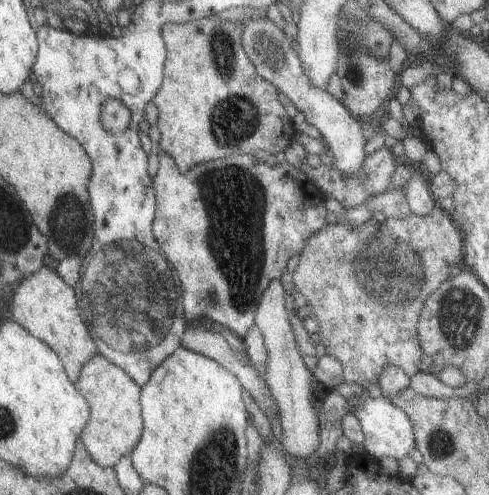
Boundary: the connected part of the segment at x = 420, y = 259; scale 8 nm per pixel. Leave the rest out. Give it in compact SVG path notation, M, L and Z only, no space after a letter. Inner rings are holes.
M435 204L435 208L427 214L427 216L417 216L417 214L409 214L403 220L395 220L395 218L385 218L385 222L375 222L373 218L367 220L365 224L359 224L357 228L347 228L339 222L327 222L321 230L317 230L315 234L311 234L305 240L303 250L299 252L299 264L291 274L291 296L295 298L297 294L301 294L307 302L307 310L309 316L315 318L317 322L317 332L315 332L315 342L323 344L325 348L325 356L333 356L339 364L341 364L341 378L343 384L357 384L363 388L363 392L367 392L367 386L371 382L379 380L379 374L383 370L383 366L397 366L401 368L409 378L413 378L419 372L419 360L421 360L421 346L419 346L419 338L417 338L417 320L419 320L419 310L425 304L427 296L431 292L435 292L435 288L439 288L439 284L443 284L449 276L451 276L451 268L453 266L461 266L461 258L463 258L463 234L457 228L457 224L451 218L451 212L443 210L439 204Z

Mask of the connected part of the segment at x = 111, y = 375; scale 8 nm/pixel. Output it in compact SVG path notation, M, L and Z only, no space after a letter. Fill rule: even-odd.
M93 354L79 370L75 390L87 400L89 418L83 426L79 442L85 446L93 462L105 468L113 468L117 460L127 456L137 444L143 432L139 392L141 388L115 364L105 360L101 354Z

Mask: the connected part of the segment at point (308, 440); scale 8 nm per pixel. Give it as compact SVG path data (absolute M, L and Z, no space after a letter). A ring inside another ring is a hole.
M271 280L265 292L261 294L255 310L255 326L263 336L263 344L267 350L265 362L265 384L267 390L277 404L279 422L281 422L281 446L291 458L307 458L319 448L319 412L313 408L311 396L311 370L305 366L303 356L293 338L293 328L289 324L289 316L285 310L285 290L281 288L279 280Z

